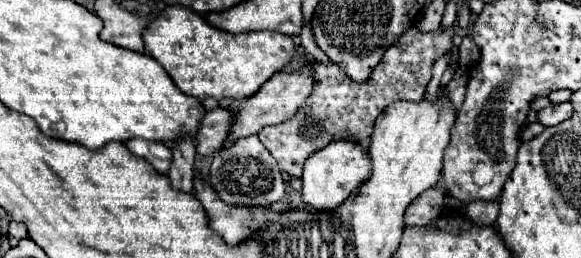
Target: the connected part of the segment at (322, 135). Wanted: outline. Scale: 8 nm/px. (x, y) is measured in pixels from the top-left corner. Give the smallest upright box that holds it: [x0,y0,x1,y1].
[258,26,454,178]

